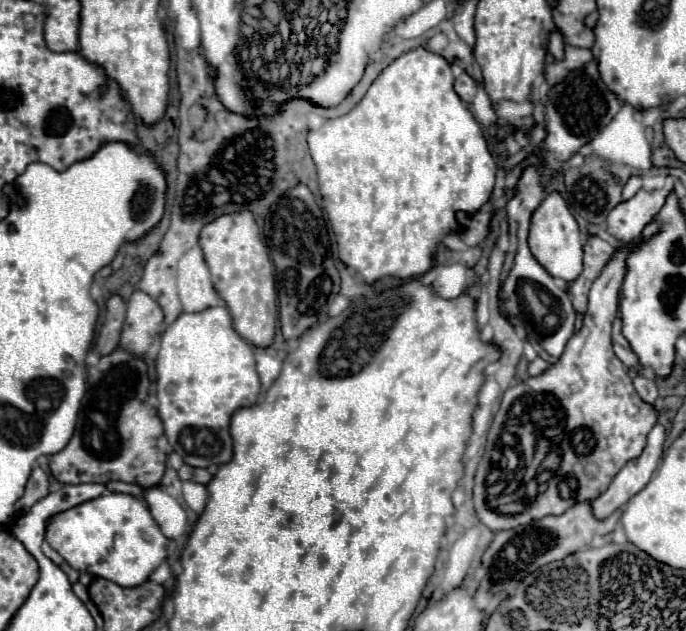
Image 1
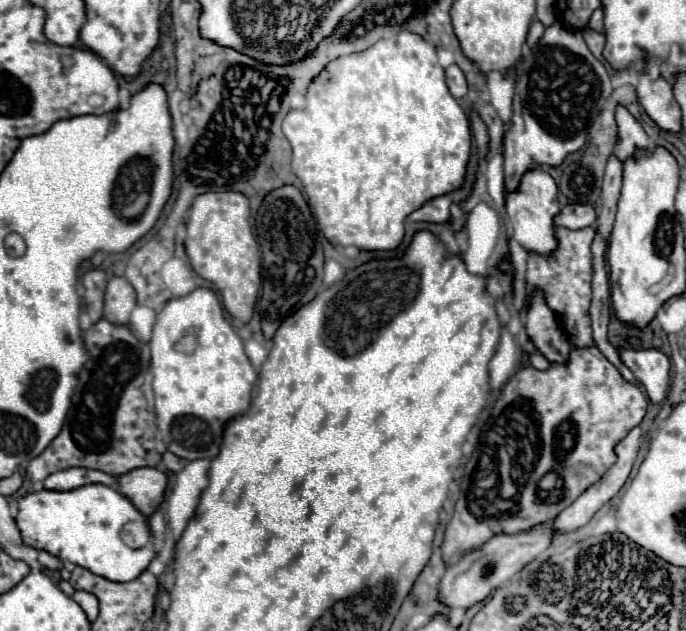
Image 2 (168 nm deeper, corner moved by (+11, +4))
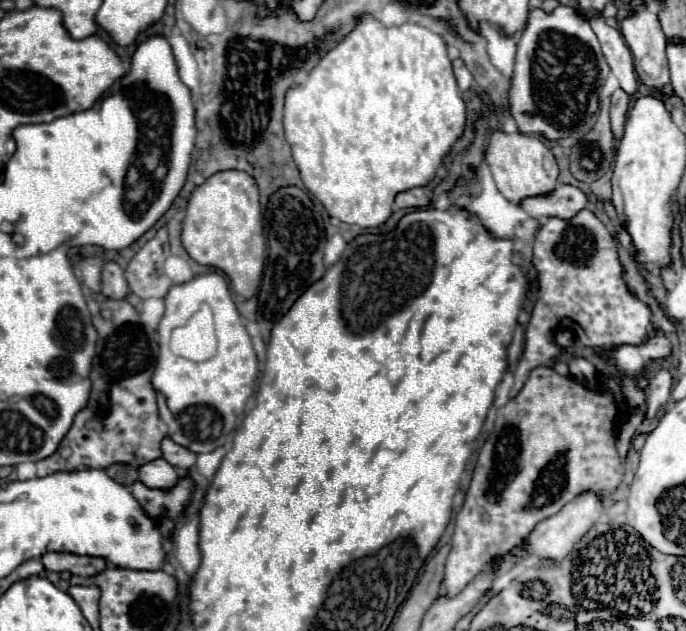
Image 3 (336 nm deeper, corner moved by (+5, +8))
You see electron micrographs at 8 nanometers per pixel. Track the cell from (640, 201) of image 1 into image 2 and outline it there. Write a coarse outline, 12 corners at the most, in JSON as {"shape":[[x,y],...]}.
{"shape":[[580,204],[564,206],[556,224],[580,230],[596,222],[596,210]]}

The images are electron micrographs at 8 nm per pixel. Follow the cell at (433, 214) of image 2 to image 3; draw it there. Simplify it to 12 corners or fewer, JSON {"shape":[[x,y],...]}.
{"shape":[[424,188],[398,192],[396,208],[422,208],[430,198]]}

